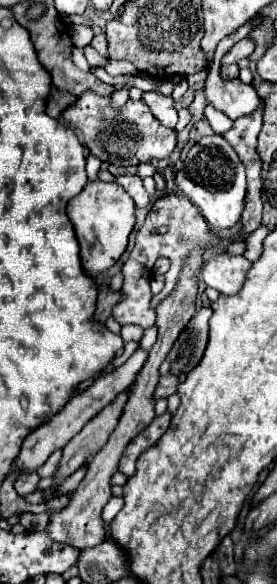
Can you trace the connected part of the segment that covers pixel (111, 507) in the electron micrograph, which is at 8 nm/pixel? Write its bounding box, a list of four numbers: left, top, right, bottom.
[102,496,124,527]

